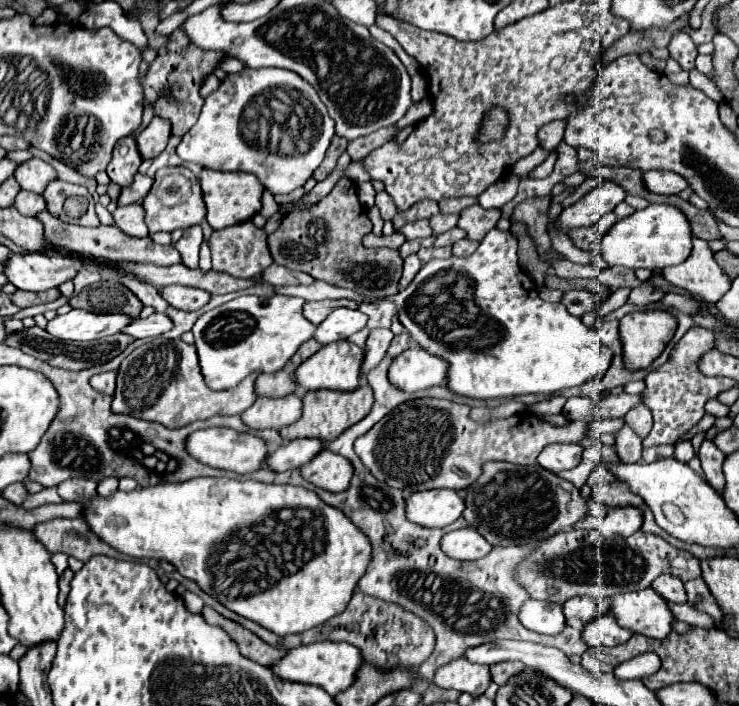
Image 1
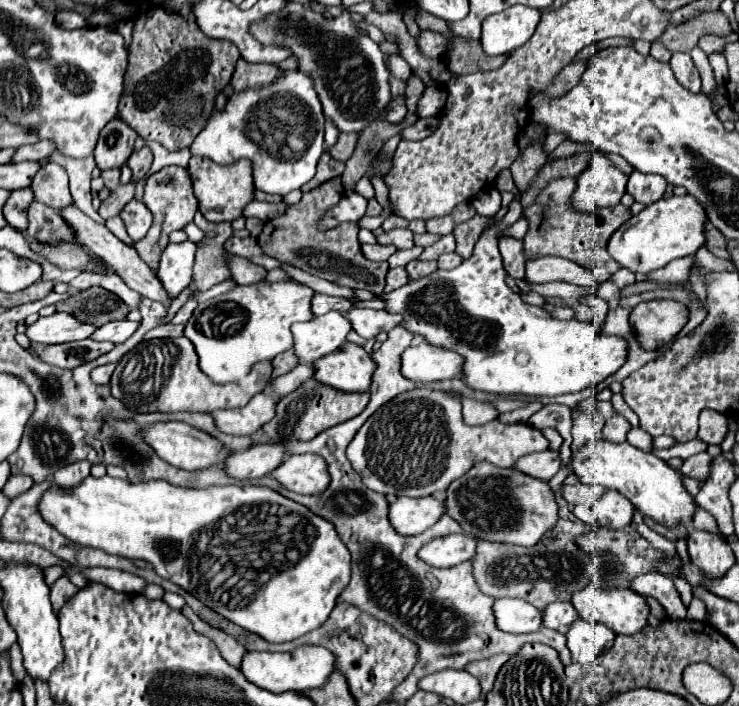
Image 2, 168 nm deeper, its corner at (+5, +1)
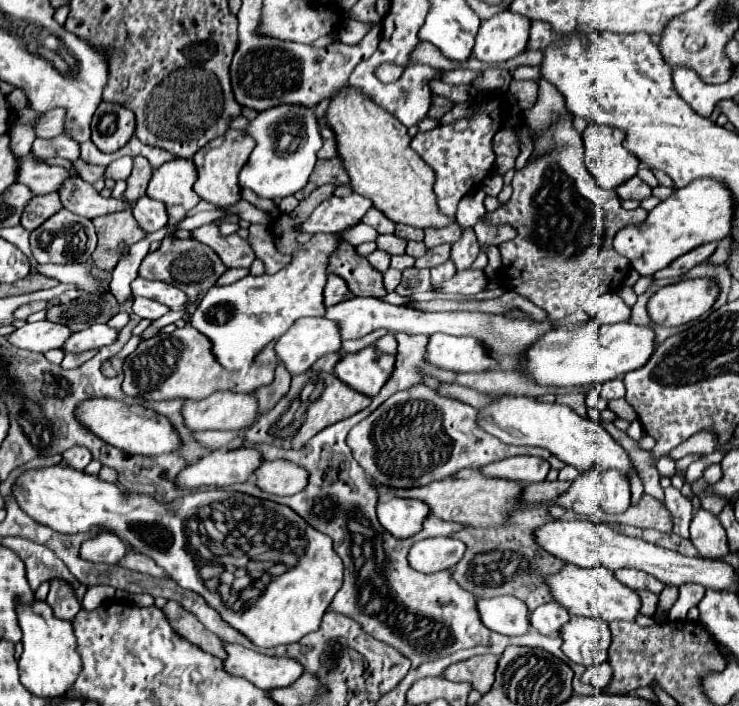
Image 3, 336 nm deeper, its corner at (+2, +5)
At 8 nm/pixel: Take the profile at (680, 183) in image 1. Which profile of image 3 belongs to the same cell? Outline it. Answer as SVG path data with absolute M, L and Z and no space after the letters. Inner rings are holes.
M631 177L627 183L623 183L623 187L617 187L617 195L619 195L619 199L643 201L643 199L651 197L651 187L645 181L641 181L639 177Z

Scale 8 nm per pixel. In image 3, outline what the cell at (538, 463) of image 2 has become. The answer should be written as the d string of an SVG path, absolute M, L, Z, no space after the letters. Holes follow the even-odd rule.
M511 457L511 459L489 463L481 471L491 477L515 479L521 483L537 483L547 477L549 469L551 465L539 457Z

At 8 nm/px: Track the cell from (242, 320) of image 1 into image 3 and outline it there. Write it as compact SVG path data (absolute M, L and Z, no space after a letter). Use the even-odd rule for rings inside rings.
M359 223L345 235L317 233L303 249L293 253L293 261L275 275L252 276L248 274L233 285L213 287L199 303L191 317L191 327L203 333L211 341L211 351L225 371L247 371L257 353L271 341L279 341L289 331L295 319L305 315L325 315L323 287L327 281L325 265L329 253L337 247L339 239L347 239L351 245L375 241L379 233Z

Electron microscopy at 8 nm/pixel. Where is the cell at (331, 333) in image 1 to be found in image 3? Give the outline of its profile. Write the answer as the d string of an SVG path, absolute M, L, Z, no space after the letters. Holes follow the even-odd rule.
M301 317L275 343L275 351L291 375L305 373L319 357L341 351L341 327L327 317Z

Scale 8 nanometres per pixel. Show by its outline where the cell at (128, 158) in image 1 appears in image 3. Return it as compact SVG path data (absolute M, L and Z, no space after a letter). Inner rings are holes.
M103 101L91 123L91 141L103 153L115 153L135 135L135 115L131 109Z

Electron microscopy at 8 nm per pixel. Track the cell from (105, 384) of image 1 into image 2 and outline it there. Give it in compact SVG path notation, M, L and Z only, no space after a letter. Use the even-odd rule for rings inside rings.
M110 363L110 365L102 365L102 367L96 367L96 369L92 371L92 381L98 383L98 385L110 383L110 377L112 377L114 367L116 367L116 365L112 365L112 363Z

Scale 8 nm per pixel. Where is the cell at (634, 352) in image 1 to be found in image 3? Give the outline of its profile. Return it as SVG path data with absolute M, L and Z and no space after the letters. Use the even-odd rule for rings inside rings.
M687 279L661 287L651 295L647 313L653 323L665 327L679 327L711 309L719 287L711 279Z

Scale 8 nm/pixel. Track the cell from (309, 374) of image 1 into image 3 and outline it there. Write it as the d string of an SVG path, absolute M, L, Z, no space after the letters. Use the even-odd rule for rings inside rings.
M369 345L357 353L341 353L339 363L335 365L335 375L347 383L351 389L375 397L383 383L393 371L395 355L379 351L375 345Z

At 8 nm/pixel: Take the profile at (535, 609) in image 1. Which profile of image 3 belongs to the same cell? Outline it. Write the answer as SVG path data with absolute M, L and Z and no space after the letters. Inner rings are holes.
M511 595L479 599L479 615L485 627L501 635L523 635L531 629L527 605Z

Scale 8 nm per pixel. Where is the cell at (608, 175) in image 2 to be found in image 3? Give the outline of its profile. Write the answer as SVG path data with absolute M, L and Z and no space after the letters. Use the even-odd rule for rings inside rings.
M587 125L583 131L585 167L603 189L617 189L637 175L639 161L621 147L621 141L623 131L619 129Z

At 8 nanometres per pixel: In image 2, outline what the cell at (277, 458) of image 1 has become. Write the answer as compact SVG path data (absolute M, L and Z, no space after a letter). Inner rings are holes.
M280 443L252 445L244 451L230 453L224 461L224 473L232 479L260 479L272 473L286 455L286 449Z

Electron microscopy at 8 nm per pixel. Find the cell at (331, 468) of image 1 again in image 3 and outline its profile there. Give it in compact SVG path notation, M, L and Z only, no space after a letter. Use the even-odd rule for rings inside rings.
M285 459L263 461L255 471L255 483L267 493L295 495L297 491L303 491L307 487L309 471Z

